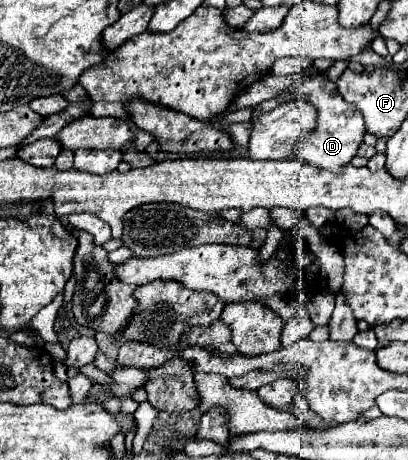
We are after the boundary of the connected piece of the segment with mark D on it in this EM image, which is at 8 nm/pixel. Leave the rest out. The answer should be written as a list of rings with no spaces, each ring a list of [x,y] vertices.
[[[317,70],[311,78],[307,76],[307,78],[297,80],[293,86],[283,90],[281,96],[283,94],[295,94],[295,98],[307,100],[309,104],[315,104],[315,110],[317,110],[315,132],[307,138],[295,142],[293,158],[307,162],[311,166],[329,170],[329,172],[343,170],[343,166],[349,164],[353,156],[357,156],[359,144],[363,142],[363,136],[365,136],[365,122],[363,122],[361,112],[353,104],[343,100],[343,96],[337,90],[336,83],[327,80],[325,72],[321,72],[321,70]]]

